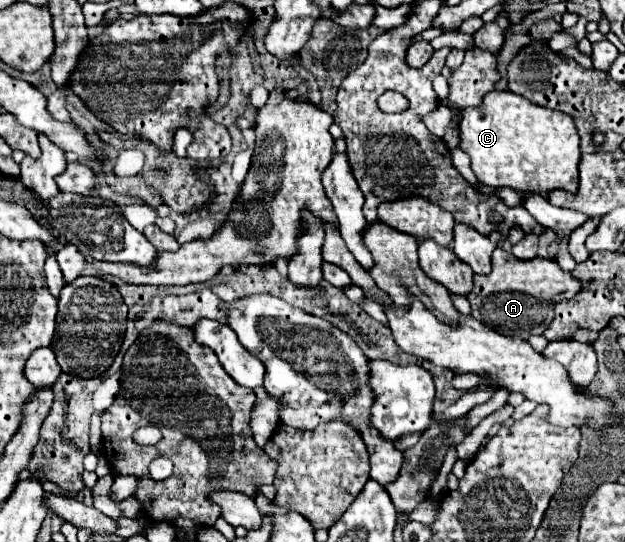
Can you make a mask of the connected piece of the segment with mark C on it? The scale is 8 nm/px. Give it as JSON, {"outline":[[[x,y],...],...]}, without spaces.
{"outline":[[[490,91],[484,95],[478,107],[466,107],[460,119],[462,143],[460,147],[470,155],[472,171],[478,181],[492,187],[510,187],[518,193],[542,193],[548,195],[554,189],[574,193],[578,189],[578,163],[580,163],[580,135],[574,119],[550,107],[538,107],[528,99],[510,91]]]}

